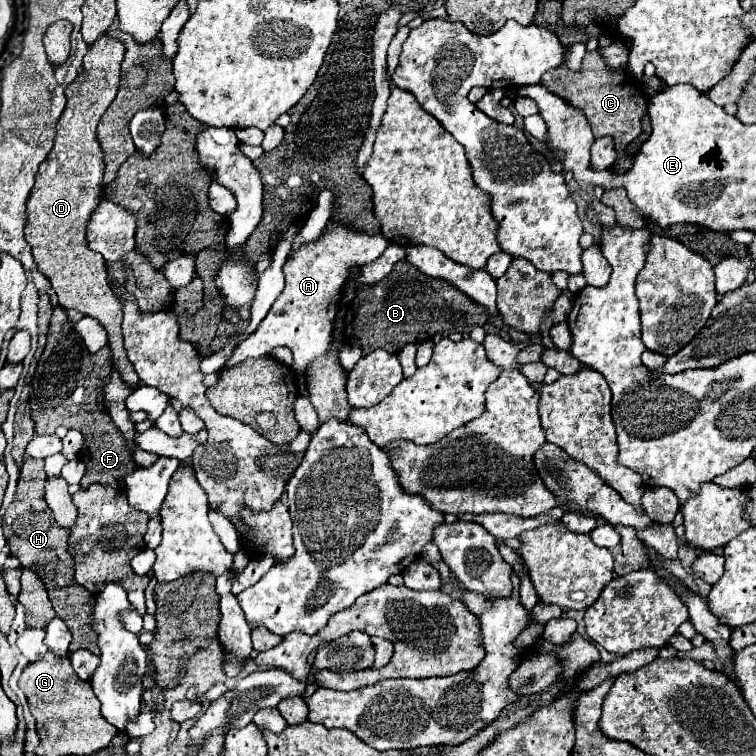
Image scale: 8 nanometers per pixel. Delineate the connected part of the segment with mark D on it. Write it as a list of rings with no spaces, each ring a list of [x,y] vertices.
[[[102,33],[88,49],[82,61],[82,71],[66,87],[66,109],[58,119],[58,133],[48,157],[40,163],[32,195],[26,201],[28,221],[24,227],[26,241],[32,247],[38,271],[46,275],[64,309],[76,309],[82,315],[94,317],[108,333],[112,363],[132,389],[140,387],[140,379],[126,357],[122,343],[122,303],[114,297],[104,267],[104,257],[88,249],[86,221],[102,199],[104,161],[96,139],[96,127],[114,101],[120,85],[120,65],[124,61],[124,43]]]

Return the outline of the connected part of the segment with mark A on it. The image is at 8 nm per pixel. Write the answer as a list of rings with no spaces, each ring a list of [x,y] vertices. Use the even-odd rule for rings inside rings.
[[[328,221],[318,239],[302,243],[296,251],[288,255],[282,267],[286,275],[284,291],[280,293],[268,315],[262,319],[258,329],[234,349],[234,355],[228,359],[222,371],[246,361],[248,357],[264,357],[276,347],[288,347],[294,353],[294,371],[306,369],[306,365],[324,355],[332,343],[334,317],[350,273],[356,267],[376,261],[388,247],[388,243],[390,241],[380,233],[368,235],[350,229],[348,225],[336,225],[336,221]]]

